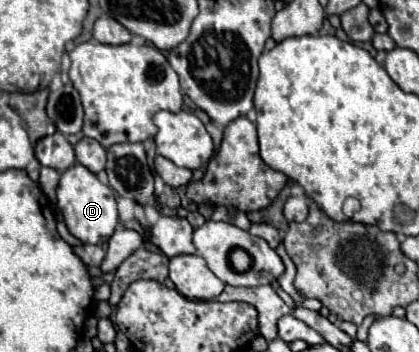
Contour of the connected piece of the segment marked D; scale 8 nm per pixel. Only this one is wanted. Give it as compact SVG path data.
M80 163L72 165L70 169L66 169L60 175L56 207L62 211L68 231L82 243L98 245L98 241L100 241L100 245L102 245L112 237L112 233L118 225L118 211L116 211L116 199L114 199L112 189L108 185L100 183L98 177L94 173L90 173L88 169L84 169L84 165L80 165Z

